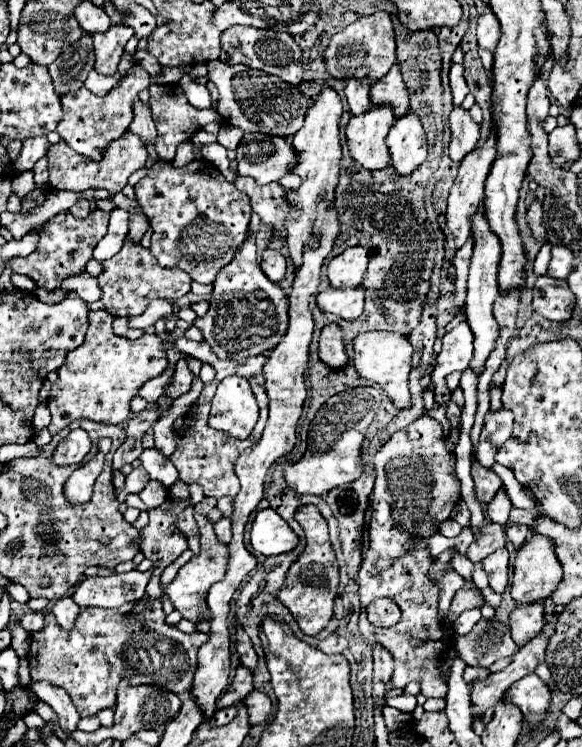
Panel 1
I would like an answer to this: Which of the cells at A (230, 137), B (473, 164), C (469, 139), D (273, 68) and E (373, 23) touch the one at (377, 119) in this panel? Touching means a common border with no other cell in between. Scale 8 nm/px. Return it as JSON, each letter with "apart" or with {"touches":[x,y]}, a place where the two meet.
{"A":"apart","B":"apart","C":"apart","D":"apart","E":"apart"}

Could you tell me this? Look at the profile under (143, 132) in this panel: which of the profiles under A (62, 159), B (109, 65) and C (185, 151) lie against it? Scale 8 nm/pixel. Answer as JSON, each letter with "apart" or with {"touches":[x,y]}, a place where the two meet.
{"A":{"touches":[137,137]},"B":"apart","C":"apart"}

